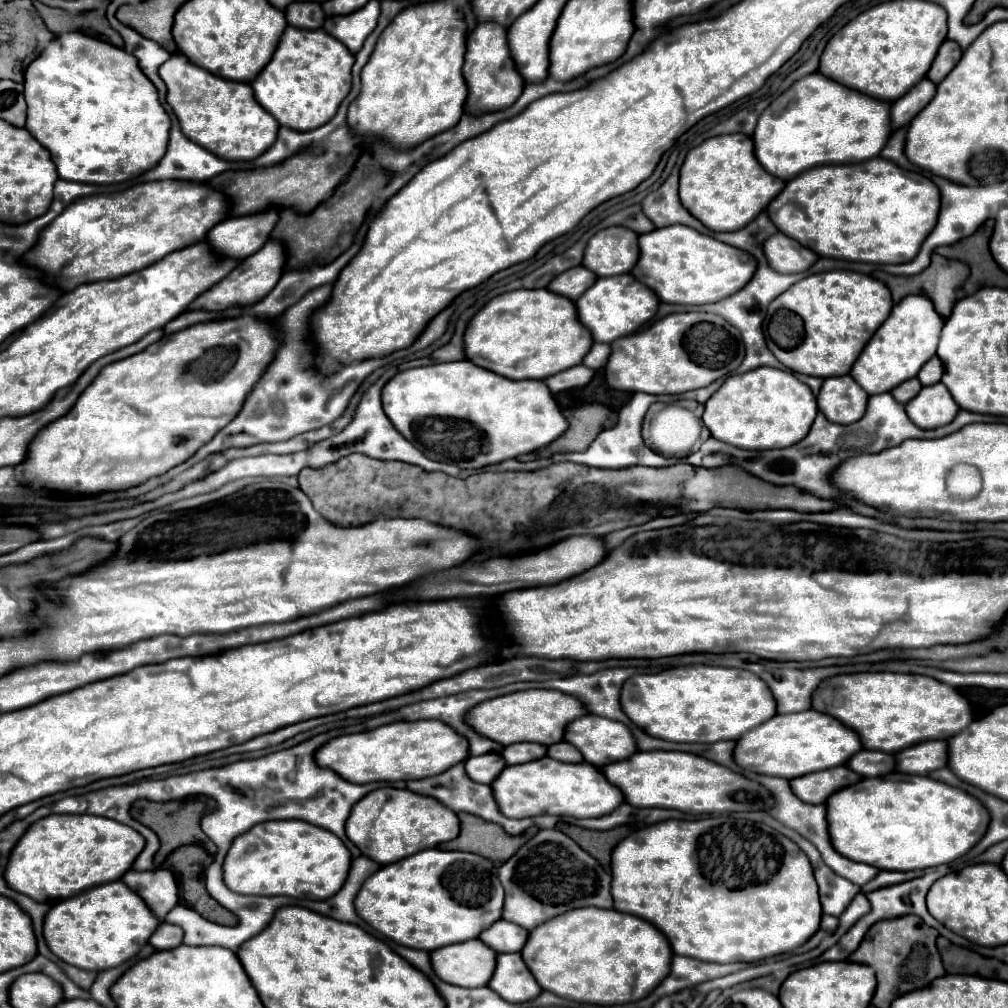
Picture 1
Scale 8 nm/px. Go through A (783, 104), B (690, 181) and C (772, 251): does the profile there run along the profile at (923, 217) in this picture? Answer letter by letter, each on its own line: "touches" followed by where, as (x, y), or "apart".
A: touches (832, 163)
B: touches (775, 196)
C: touches (799, 242)

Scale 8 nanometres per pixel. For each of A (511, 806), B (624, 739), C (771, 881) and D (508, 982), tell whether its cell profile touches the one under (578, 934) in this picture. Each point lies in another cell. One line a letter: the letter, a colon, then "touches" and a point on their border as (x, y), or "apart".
A: apart
B: apart
C: touches (649, 923)
D: touches (531, 972)

